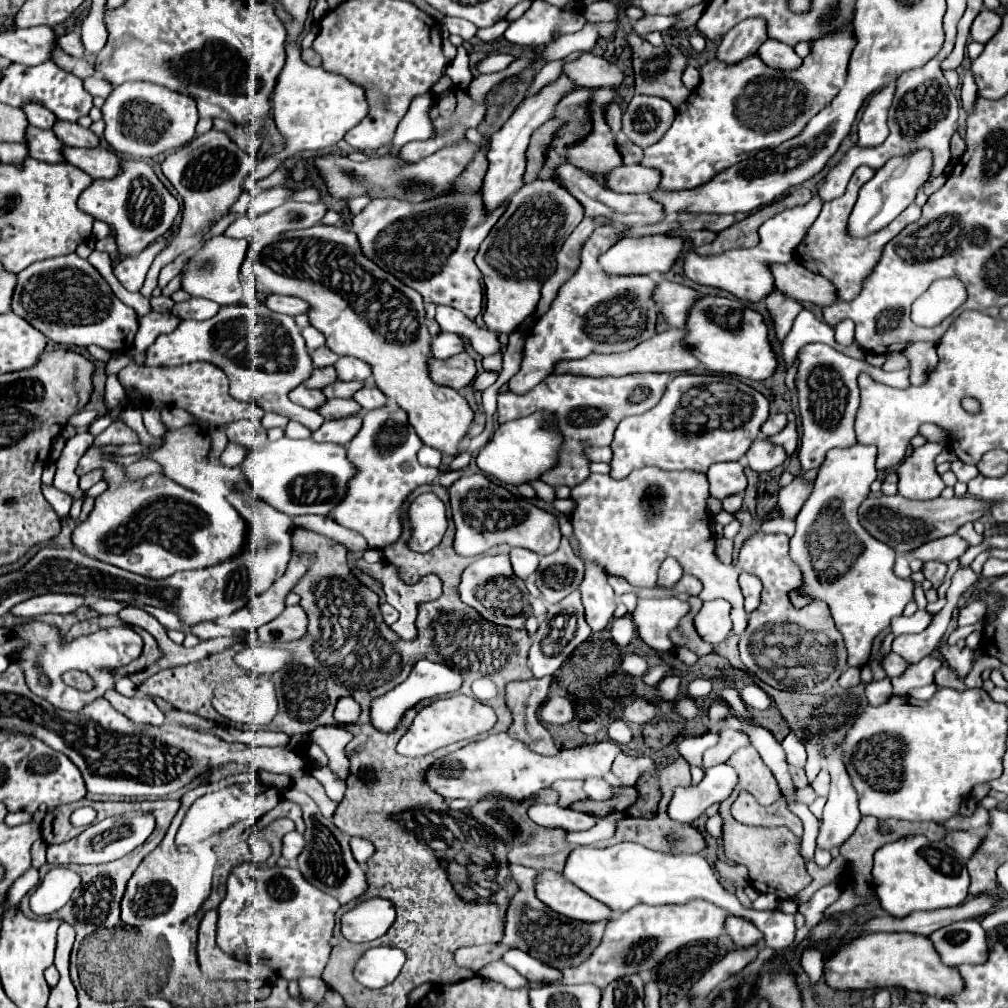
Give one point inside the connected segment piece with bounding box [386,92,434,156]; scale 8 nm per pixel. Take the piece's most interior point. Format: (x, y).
(416, 125)

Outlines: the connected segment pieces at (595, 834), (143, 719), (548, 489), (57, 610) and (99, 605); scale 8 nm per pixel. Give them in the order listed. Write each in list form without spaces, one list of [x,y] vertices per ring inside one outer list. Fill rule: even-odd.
[[[610,812],[608,816],[602,816],[596,820],[596,826],[586,830],[586,832],[568,832],[568,842],[576,844],[576,846],[586,846],[586,844],[592,844],[592,842],[598,842],[598,840],[608,840],[614,836],[614,830],[616,830],[616,824],[618,820],[622,820],[626,814],[624,812]]]
[[[114,688],[108,690],[104,694],[104,698],[118,710],[122,712],[124,716],[128,716],[132,722],[136,724],[164,724],[166,716],[158,710],[158,706],[154,704],[152,698],[148,696],[132,696],[132,698],[126,698],[122,694],[118,694]]]
[[[532,480],[532,482],[528,482],[528,484],[536,490],[536,496],[538,496],[538,498],[542,498],[542,500],[546,500],[546,502],[552,502],[552,500],[554,500],[554,488],[552,488],[552,486],[544,484],[542,480]]]
[[[44,594],[44,596],[38,596],[38,598],[30,598],[18,606],[14,606],[10,612],[12,616],[16,618],[26,618],[26,620],[32,620],[32,618],[38,618],[38,616],[44,616],[44,614],[72,614],[74,610],[78,610],[82,606],[82,598],[76,598],[72,594],[64,596],[64,594]]]
[[[98,599],[92,605],[89,605],[89,608],[103,615],[115,615],[118,614],[120,608],[125,608],[128,605],[134,605],[134,602],[132,604],[126,604],[116,600]]]

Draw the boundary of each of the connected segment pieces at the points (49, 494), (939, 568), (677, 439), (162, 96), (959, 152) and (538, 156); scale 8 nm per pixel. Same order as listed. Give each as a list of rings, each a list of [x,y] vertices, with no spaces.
[[[42,484],[42,494],[48,498],[50,506],[58,512],[60,518],[68,516],[70,506],[72,506],[72,500],[74,500],[74,498],[70,498],[70,494],[60,492],[60,490],[56,490],[54,486],[48,486],[48,484]]]
[[[926,562],[922,566],[922,574],[932,582],[932,588],[938,590],[944,576],[946,576],[946,564],[940,564],[940,562]]]
[[[680,374],[676,376],[662,400],[648,410],[642,416],[630,416],[624,418],[614,434],[612,440],[612,478],[626,478],[632,470],[644,468],[644,466],[656,466],[662,470],[696,470],[706,472],[710,464],[716,462],[736,462],[740,460],[750,444],[756,440],[760,426],[766,422],[770,414],[768,400],[754,388],[746,386],[744,382],[732,378],[732,376],[720,376],[720,374]]]
[[[126,82],[114,88],[106,98],[102,120],[106,124],[104,138],[114,152],[134,158],[154,158],[162,152],[180,150],[194,140],[198,110],[194,98],[170,92],[158,84]]]
[[[958,132],[954,134],[950,141],[950,148],[951,148],[951,159],[952,160],[959,160],[959,158],[963,155],[966,144],[963,138],[959,135]]]
[[[548,120],[542,128],[538,128],[534,134],[532,134],[532,140],[530,140],[530,146],[528,146],[528,168],[526,168],[526,174],[524,174],[524,180],[526,182],[532,182],[536,178],[536,172],[544,160],[544,152],[546,148],[550,146],[550,140],[552,140],[552,134],[558,130],[558,120]]]

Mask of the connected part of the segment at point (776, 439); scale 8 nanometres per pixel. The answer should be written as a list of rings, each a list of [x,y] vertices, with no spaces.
[[[788,422],[788,426],[786,426],[780,434],[774,434],[774,436],[770,438],[770,442],[776,444],[776,446],[782,446],[782,448],[786,450],[786,454],[790,456],[790,454],[796,450],[796,446],[798,446],[796,424],[794,424],[794,422]]]

